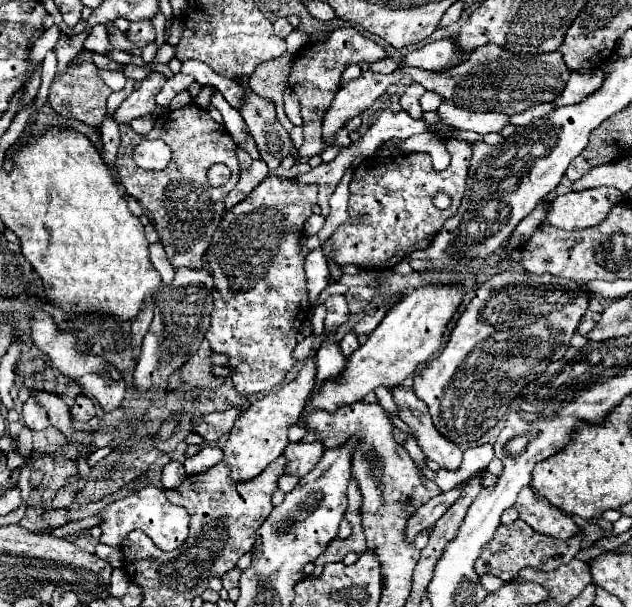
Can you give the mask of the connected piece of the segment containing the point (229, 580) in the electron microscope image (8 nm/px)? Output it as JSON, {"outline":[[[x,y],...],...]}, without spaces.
{"outline":[[[234,567],[234,569],[232,569],[232,571],[228,571],[226,575],[222,575],[222,585],[224,585],[224,589],[238,587],[240,575],[242,575],[242,569],[240,569],[240,567]]]}

